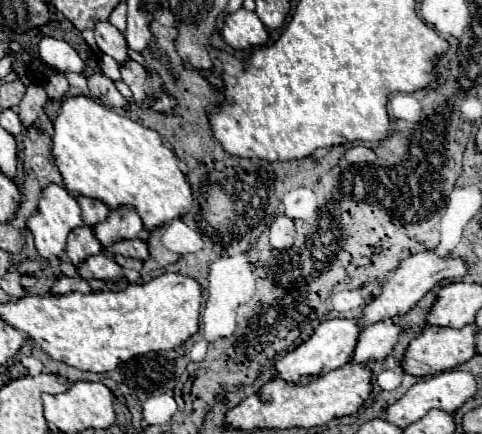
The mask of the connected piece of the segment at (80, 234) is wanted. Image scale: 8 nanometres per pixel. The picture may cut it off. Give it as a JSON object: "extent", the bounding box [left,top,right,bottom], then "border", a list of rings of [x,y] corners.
{"extent":[66,225,102,267],"border":[[[84,225],[84,227],[74,229],[74,233],[70,233],[66,253],[68,253],[70,261],[78,267],[80,261],[84,261],[86,257],[96,255],[96,253],[102,253],[102,245],[94,237],[94,229],[88,227],[88,225]]]}

